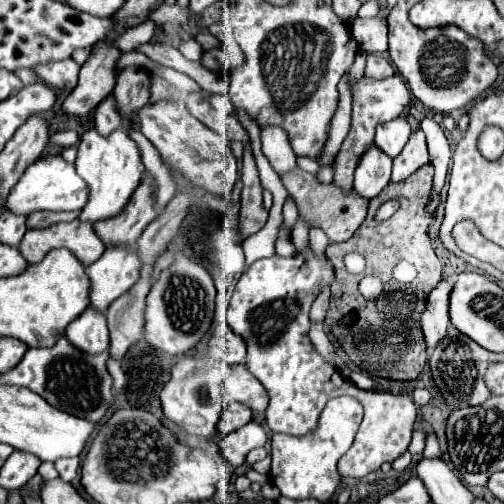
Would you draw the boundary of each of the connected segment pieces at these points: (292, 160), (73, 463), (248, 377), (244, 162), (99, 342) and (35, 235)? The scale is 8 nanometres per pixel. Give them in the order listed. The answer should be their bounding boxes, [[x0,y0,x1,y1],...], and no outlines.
[[261,127,297,177],[55,457,81,483],[225,363,269,413],[241,143,267,237],[65,307,109,353],[19,219,105,265]]

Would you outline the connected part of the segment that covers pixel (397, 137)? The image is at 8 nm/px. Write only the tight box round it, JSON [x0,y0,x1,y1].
[375,115,411,157]

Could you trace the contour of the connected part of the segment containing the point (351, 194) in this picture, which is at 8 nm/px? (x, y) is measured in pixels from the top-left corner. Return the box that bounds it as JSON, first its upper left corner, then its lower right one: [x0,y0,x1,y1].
[283,169,369,243]

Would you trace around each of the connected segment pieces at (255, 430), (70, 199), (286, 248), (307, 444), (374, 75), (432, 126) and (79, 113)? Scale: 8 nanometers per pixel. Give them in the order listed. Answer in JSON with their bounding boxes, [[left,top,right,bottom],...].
[[219,419,267,467],[7,155,87,215],[275,227,297,257],[269,397,363,502],[365,55,395,79],[421,119,451,215],[63,37,119,117]]

